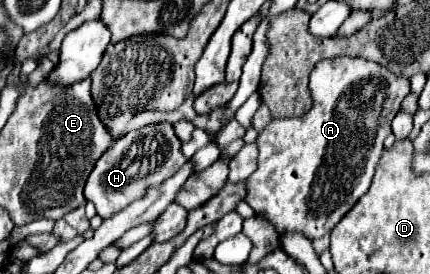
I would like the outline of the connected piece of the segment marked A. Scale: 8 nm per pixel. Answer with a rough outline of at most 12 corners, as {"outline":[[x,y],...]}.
{"outline":[[337,56],[259,134],[245,202],[329,234],[369,190],[409,80]]}

